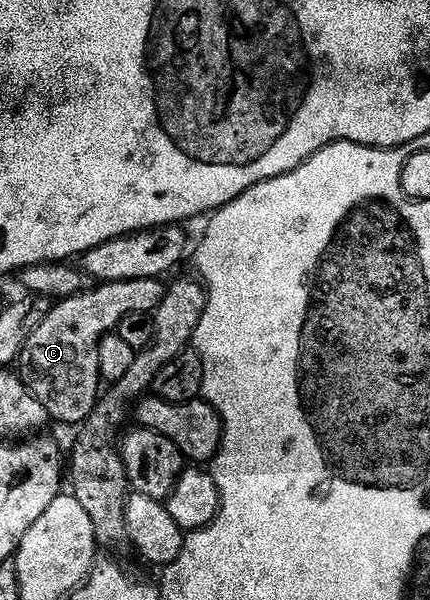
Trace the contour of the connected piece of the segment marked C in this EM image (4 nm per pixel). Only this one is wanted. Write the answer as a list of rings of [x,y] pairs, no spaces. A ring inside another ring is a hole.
[[[159,279],[109,281],[50,306],[51,311],[36,324],[27,339],[25,380],[52,422],[82,426],[101,400],[99,348],[104,337],[114,334],[129,315],[154,314],[166,294],[167,285]]]

